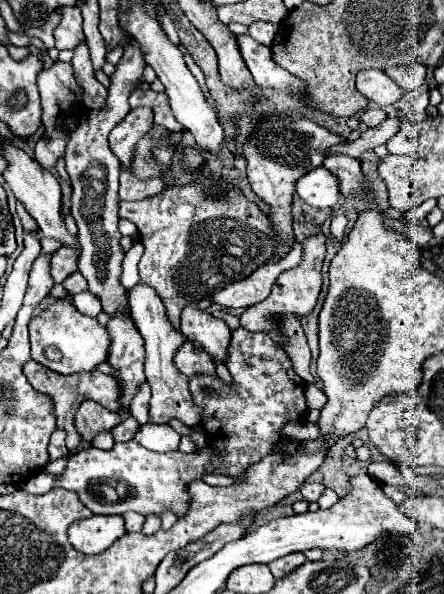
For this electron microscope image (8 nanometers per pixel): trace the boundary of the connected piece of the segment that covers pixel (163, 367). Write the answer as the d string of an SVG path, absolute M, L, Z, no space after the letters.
M137 283L129 291L129 309L131 309L133 323L137 325L137 331L141 333L141 337L145 341L145 353L147 353L145 355L145 377L153 391L153 397L149 403L151 423L167 423L169 419L177 417L185 425L197 425L199 423L199 407L195 407L191 401L187 377L183 373L179 373L173 363L173 355L175 355L177 347L185 341L185 335L169 325L165 307L163 307L161 299L157 297L157 291L145 283Z

